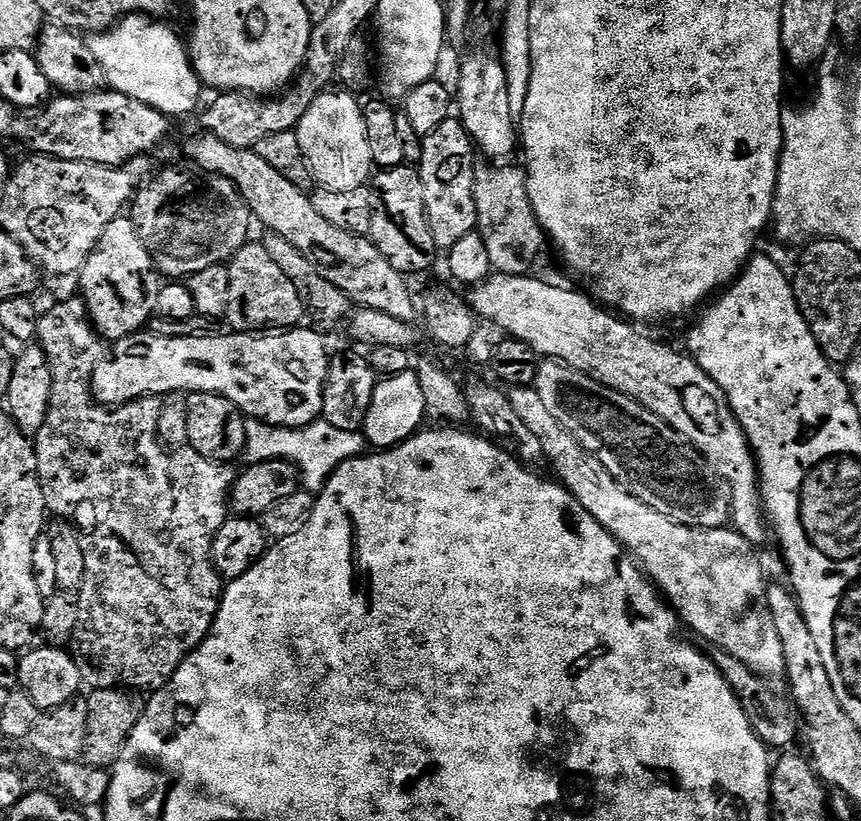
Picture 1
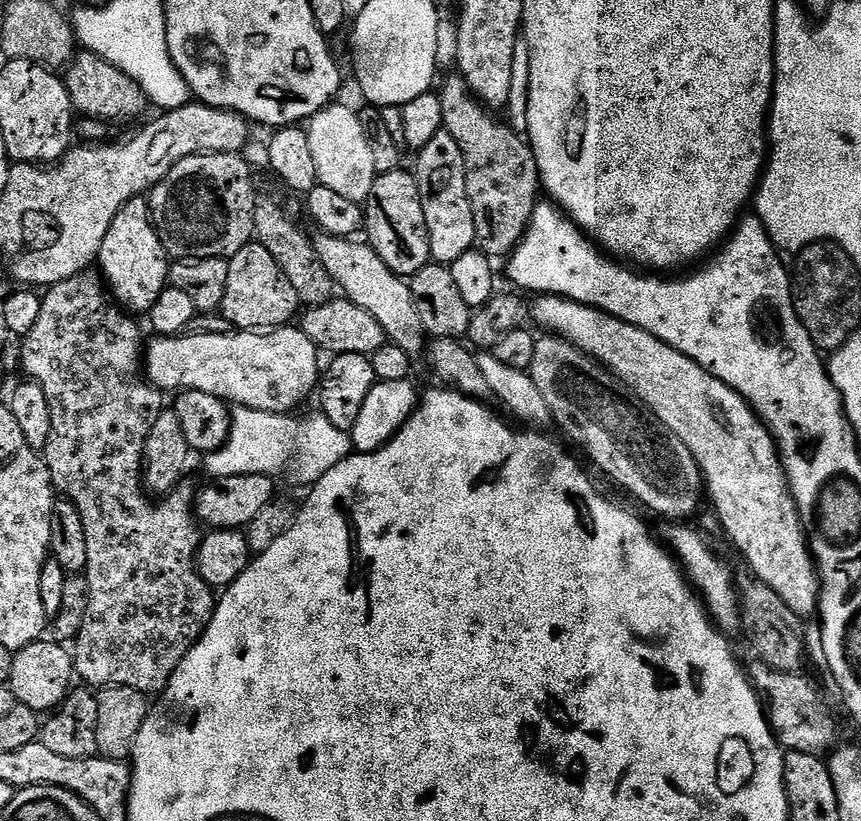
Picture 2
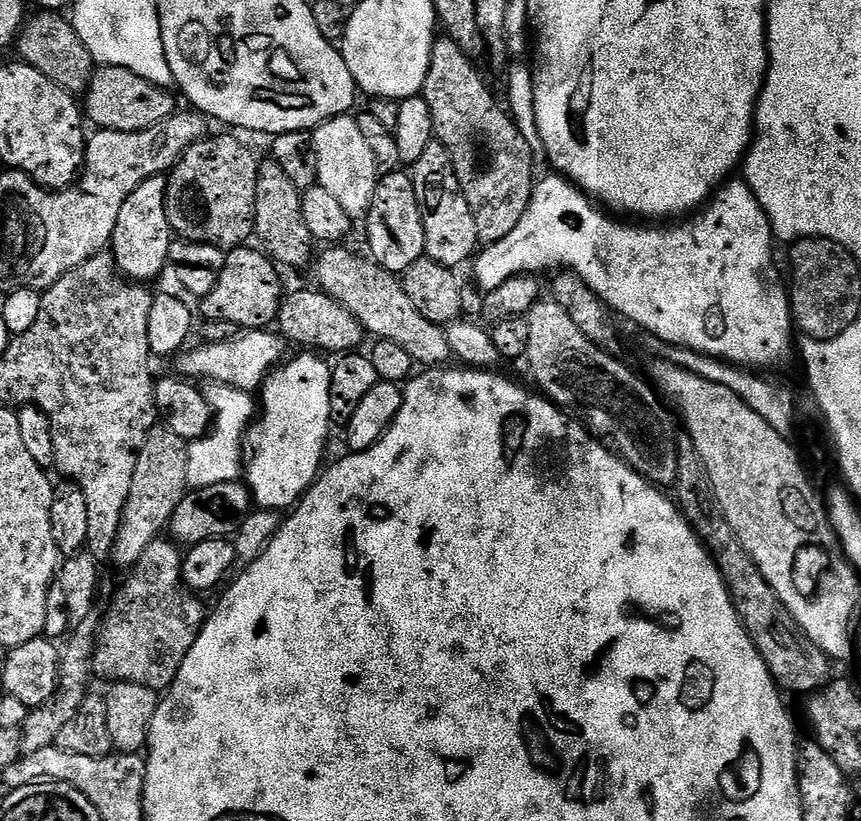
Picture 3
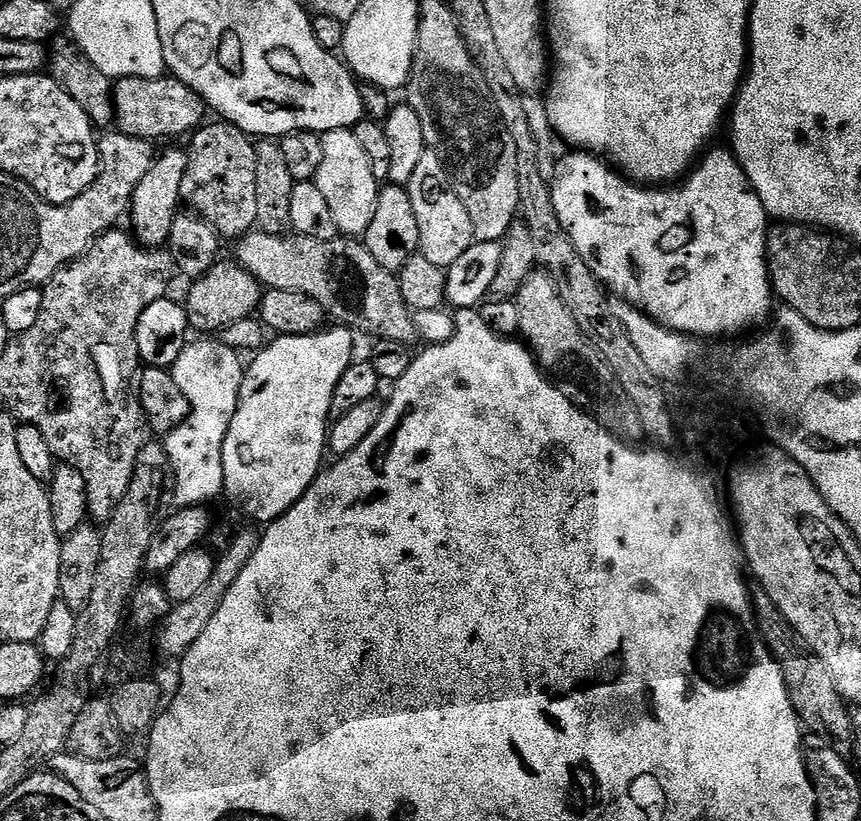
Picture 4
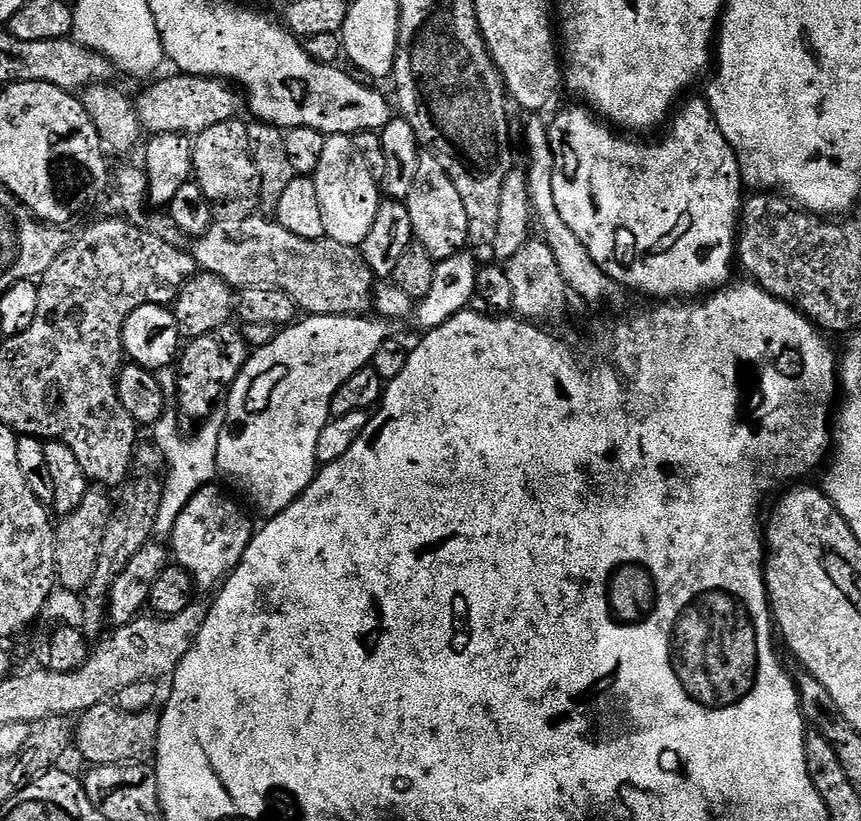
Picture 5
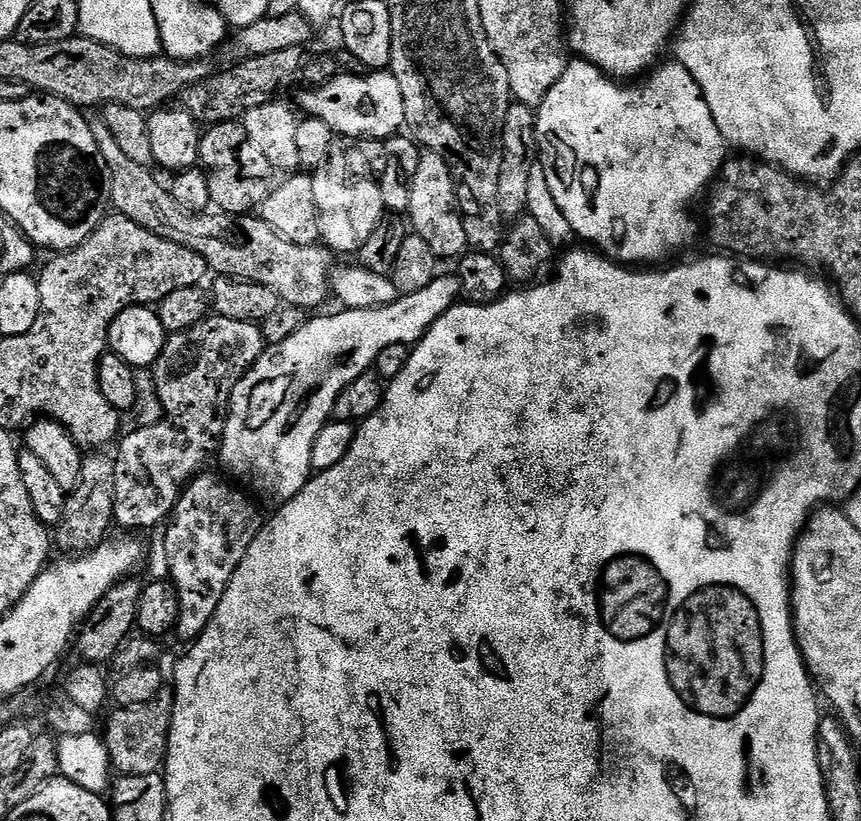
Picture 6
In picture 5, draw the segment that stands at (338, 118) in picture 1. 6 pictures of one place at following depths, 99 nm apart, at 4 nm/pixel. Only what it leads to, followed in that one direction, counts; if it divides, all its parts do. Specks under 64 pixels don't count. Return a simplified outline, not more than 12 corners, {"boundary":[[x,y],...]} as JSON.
{"boundary":[[328,136],[314,179],[327,239],[360,248],[382,188],[351,136]]}

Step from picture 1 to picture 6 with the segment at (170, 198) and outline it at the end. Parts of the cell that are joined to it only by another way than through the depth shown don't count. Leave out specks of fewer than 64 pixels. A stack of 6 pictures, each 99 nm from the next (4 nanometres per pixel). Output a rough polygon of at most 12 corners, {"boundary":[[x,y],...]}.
{"boundary":[[221,120],[200,138],[212,204],[255,213],[270,184],[247,176],[243,123]]}

